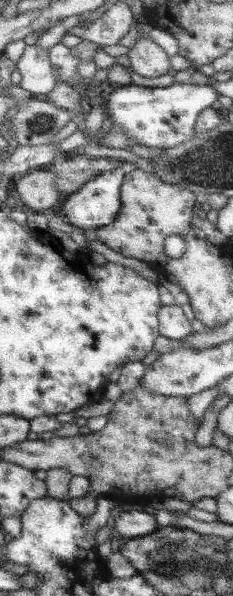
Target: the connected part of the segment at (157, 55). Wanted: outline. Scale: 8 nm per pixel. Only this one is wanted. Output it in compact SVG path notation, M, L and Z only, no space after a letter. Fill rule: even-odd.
M141 36L128 55L132 69L143 77L159 77L171 69L170 57L153 36Z

